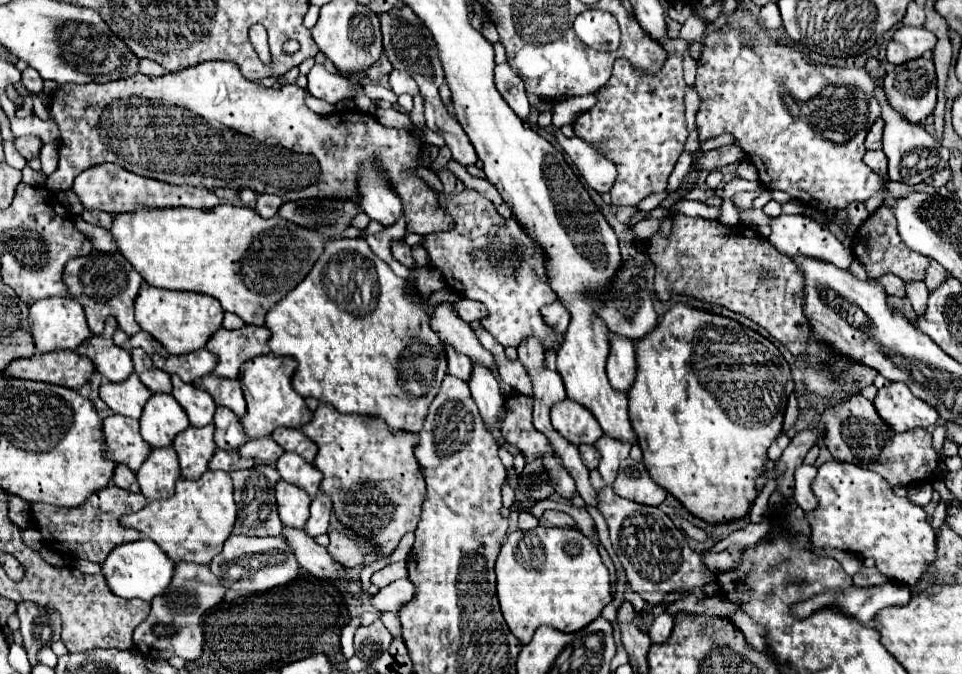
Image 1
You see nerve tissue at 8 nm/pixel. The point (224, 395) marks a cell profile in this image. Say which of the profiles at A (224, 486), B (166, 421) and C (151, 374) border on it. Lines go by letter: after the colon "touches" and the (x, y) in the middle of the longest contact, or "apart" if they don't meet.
A: apart
B: apart
C: apart

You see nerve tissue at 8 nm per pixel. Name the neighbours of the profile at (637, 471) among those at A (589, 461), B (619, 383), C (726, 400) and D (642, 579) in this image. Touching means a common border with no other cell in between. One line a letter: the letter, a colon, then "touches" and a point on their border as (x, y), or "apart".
A: apart
B: apart
C: touches (653, 478)
D: touches (624, 497)

